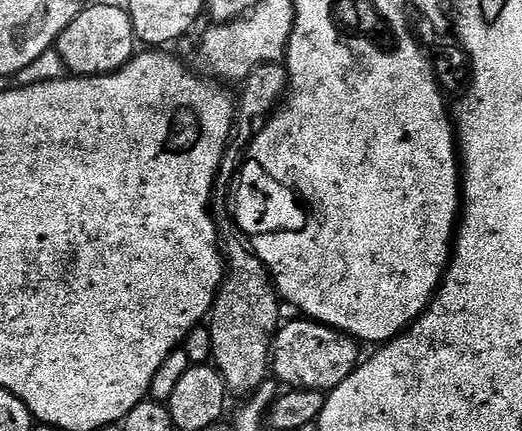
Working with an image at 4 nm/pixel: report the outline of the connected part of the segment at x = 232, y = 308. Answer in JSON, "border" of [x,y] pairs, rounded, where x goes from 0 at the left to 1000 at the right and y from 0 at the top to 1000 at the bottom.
{"border":[[[469,615],[458,629],[458,647],[429,645],[412,680],[412,705],[400,733],[408,849],[425,865],[437,910],[450,914],[452,907],[464,921],[479,919],[513,877],[519,796],[538,749],[538,696],[527,666],[498,643],[481,647],[481,638],[485,643],[483,622]]]}

